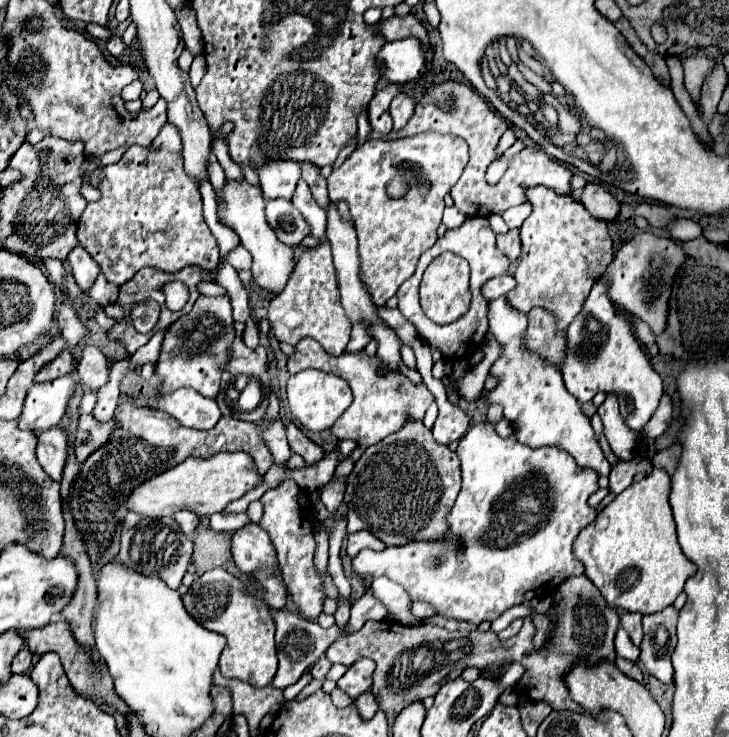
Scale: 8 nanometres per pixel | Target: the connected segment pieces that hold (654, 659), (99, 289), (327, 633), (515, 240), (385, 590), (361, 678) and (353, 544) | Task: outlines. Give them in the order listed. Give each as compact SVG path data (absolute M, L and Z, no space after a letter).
M668 606L656 614L644 616L644 640L642 640L642 664L664 684L672 684L670 656L676 646L676 622L680 610Z
M102 274L96 278L96 282L94 282L92 290L90 290L90 298L100 306L106 306L110 302L114 304L118 294L120 294L120 286L114 284L114 282L108 282Z
M284 608L272 610L272 618L276 622L276 648L278 648L278 662L280 662L272 686L286 688L294 684L302 676L302 672L308 670L308 666L314 664L336 642L336 636L340 636L340 626L334 624L330 628L322 628L316 620L302 618L300 614Z
M508 230L506 234L498 234L498 248L514 262L522 252L518 230Z
M376 578L370 584L370 590L394 614L394 618L398 622L402 622L402 624L420 624L420 620L410 614L410 596L406 594L404 588L400 588L394 582L388 582L388 578Z
M360 658L338 680L338 688L342 688L350 698L358 698L362 692L370 690L372 672L374 672L374 662L368 658Z
M362 530L356 534L348 534L348 556L356 556L362 548L372 548L372 550L384 550L386 546L370 532Z

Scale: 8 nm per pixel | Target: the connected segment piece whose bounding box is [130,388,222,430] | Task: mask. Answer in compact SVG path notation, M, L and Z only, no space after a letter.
M180 388L172 394L156 396L156 400L152 402L144 402L140 398L130 398L130 400L136 402L138 406L150 406L150 408L164 410L170 416L174 416L180 424L188 428L196 428L196 430L214 428L222 416L216 400L204 398L192 388Z

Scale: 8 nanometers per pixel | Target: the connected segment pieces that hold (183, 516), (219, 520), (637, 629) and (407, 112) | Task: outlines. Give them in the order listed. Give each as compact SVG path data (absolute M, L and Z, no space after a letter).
M178 512L174 518L180 524L180 528L186 532L186 536L194 534L194 530L198 526L198 516L196 514L192 514L192 512Z
M218 512L218 514L212 514L210 516L210 528L214 532L234 532L242 526L246 526L250 520L246 514L224 514L224 512Z
M624 612L622 618L620 618L620 626L628 632L630 640L640 646L640 640L642 640L642 614L630 614L630 612Z
M400 92L390 104L390 114L393 120L393 130L398 131L408 124L415 108L414 98L406 92Z

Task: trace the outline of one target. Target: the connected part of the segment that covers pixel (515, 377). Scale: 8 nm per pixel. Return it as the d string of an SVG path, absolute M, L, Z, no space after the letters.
M500 296L490 302L488 312L490 322L490 334L496 336L496 340L504 346L502 356L492 364L490 376L498 380L496 388L488 390L484 396L484 402L488 406L498 404L504 408L504 418L512 424L514 436L528 444L530 448L542 448L542 446L556 446L566 450L576 464L582 468L592 468L600 476L610 474L610 462L606 460L594 430L590 426L590 418L582 412L582 404L564 388L564 380L556 366L546 364L540 356L528 354L520 344L526 330L526 314L516 312L508 304L506 296Z

